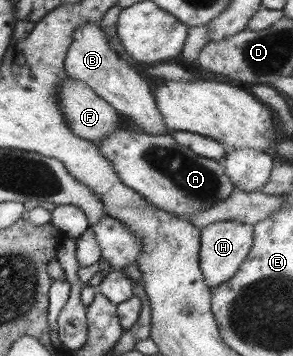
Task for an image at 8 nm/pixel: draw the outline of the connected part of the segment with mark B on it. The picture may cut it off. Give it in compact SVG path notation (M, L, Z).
M78 24L78 28L70 34L70 46L66 48L63 67L66 76L84 83L94 94L114 108L120 117L134 124L139 132L150 136L168 134L148 83L142 79L139 70L122 61L110 48L99 24Z

